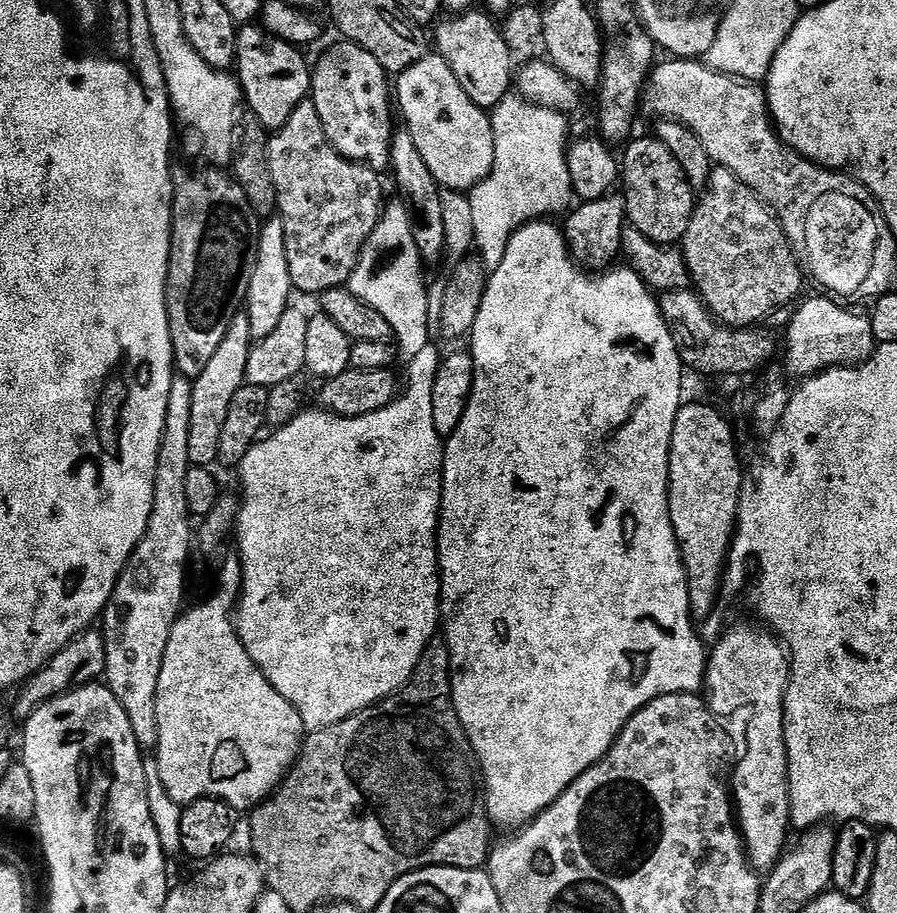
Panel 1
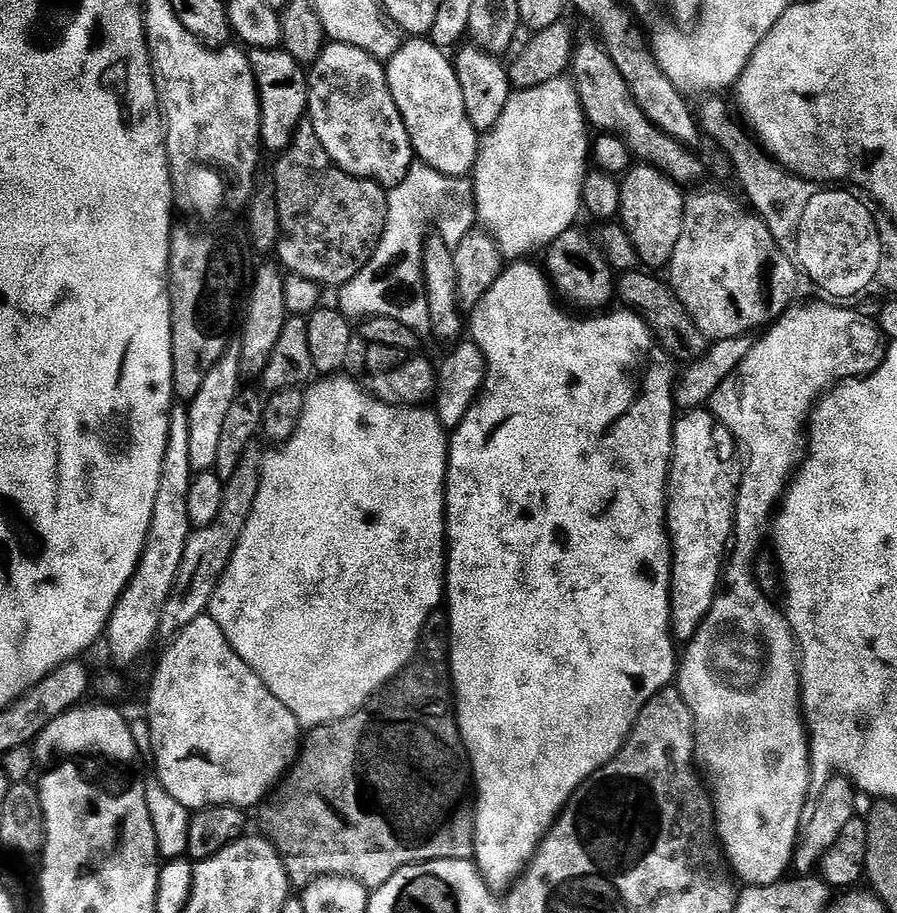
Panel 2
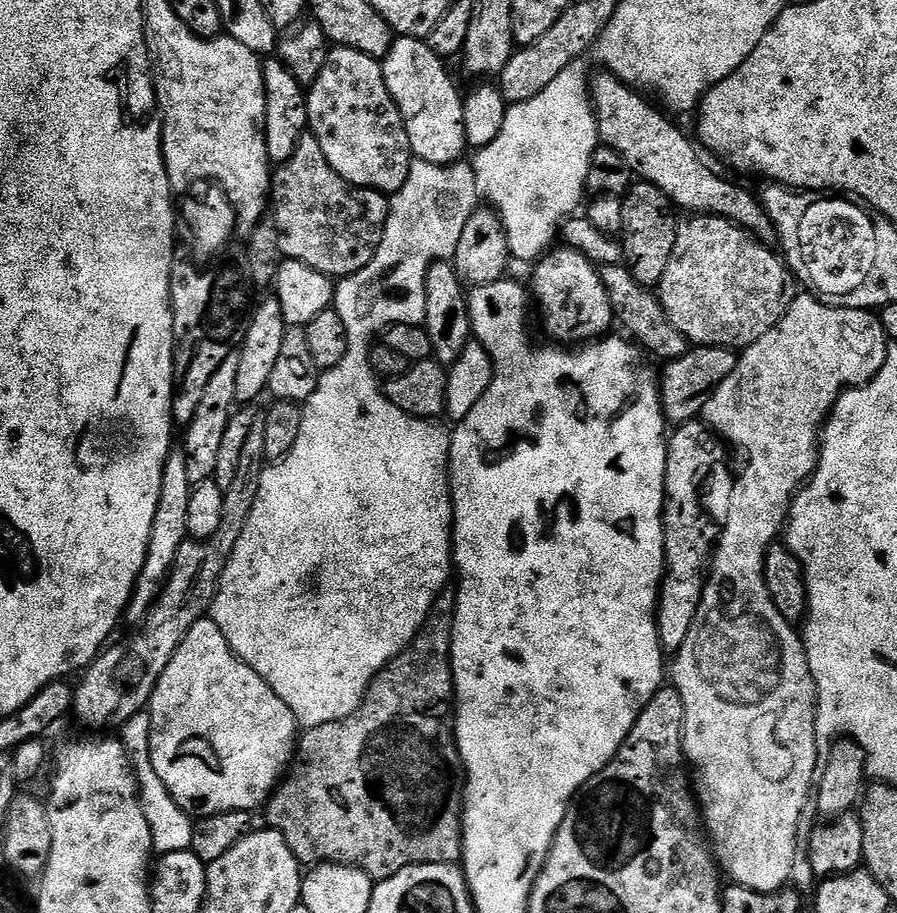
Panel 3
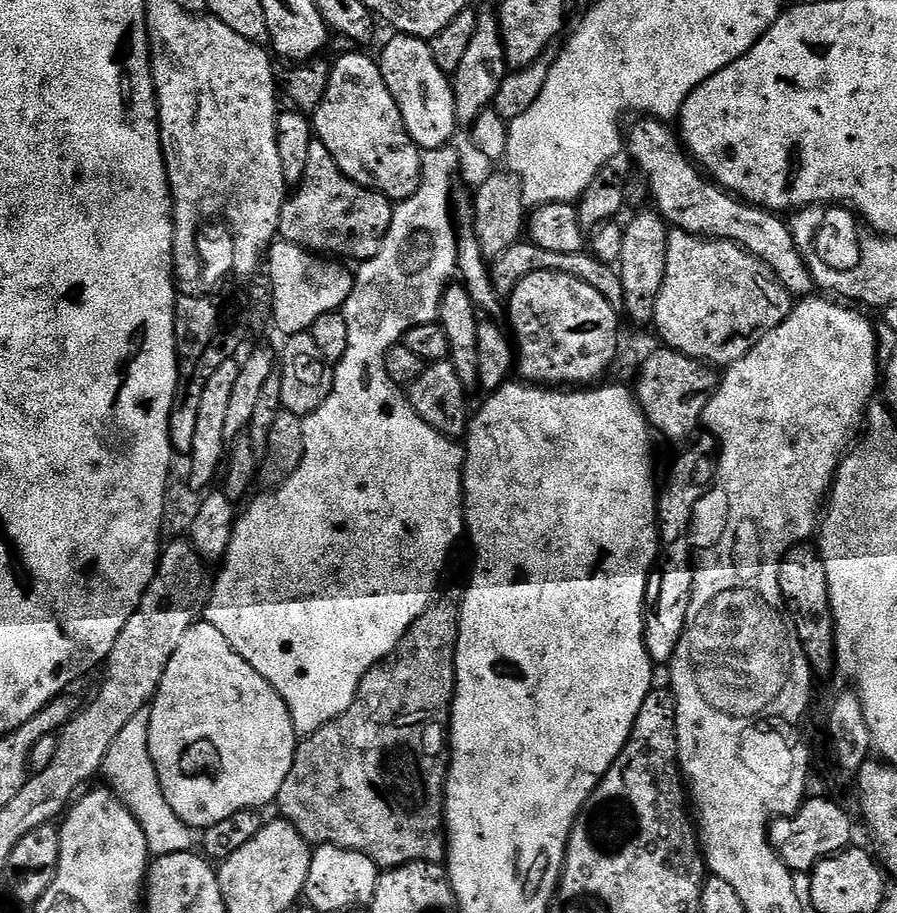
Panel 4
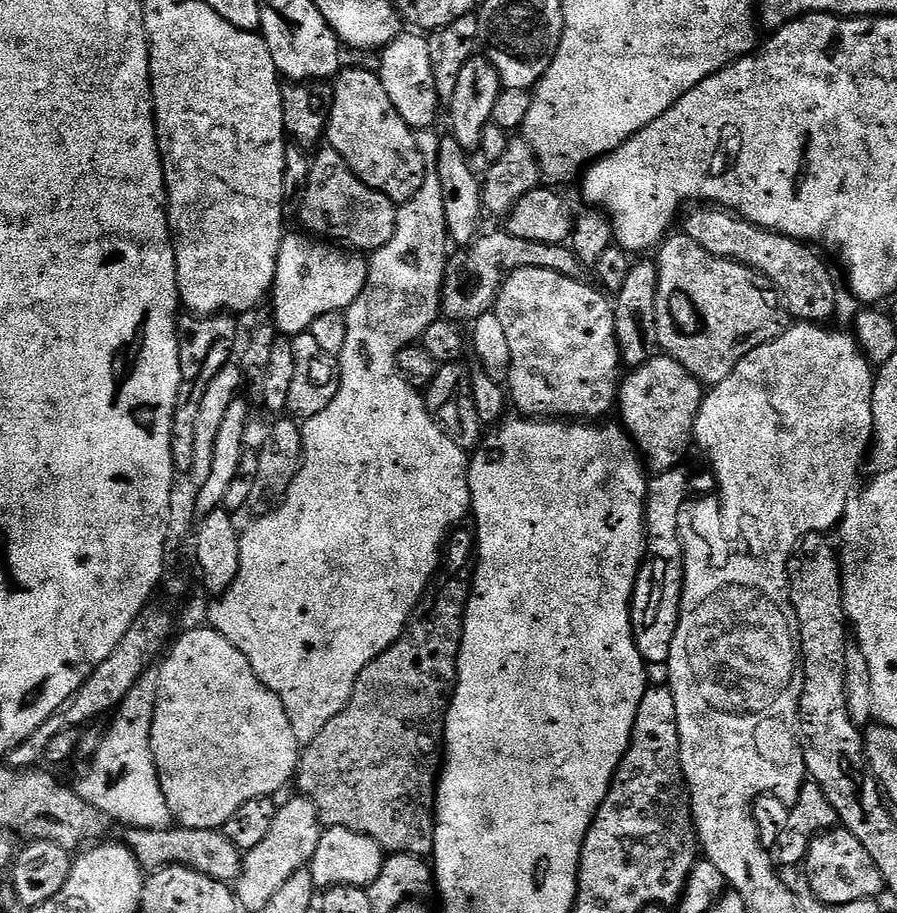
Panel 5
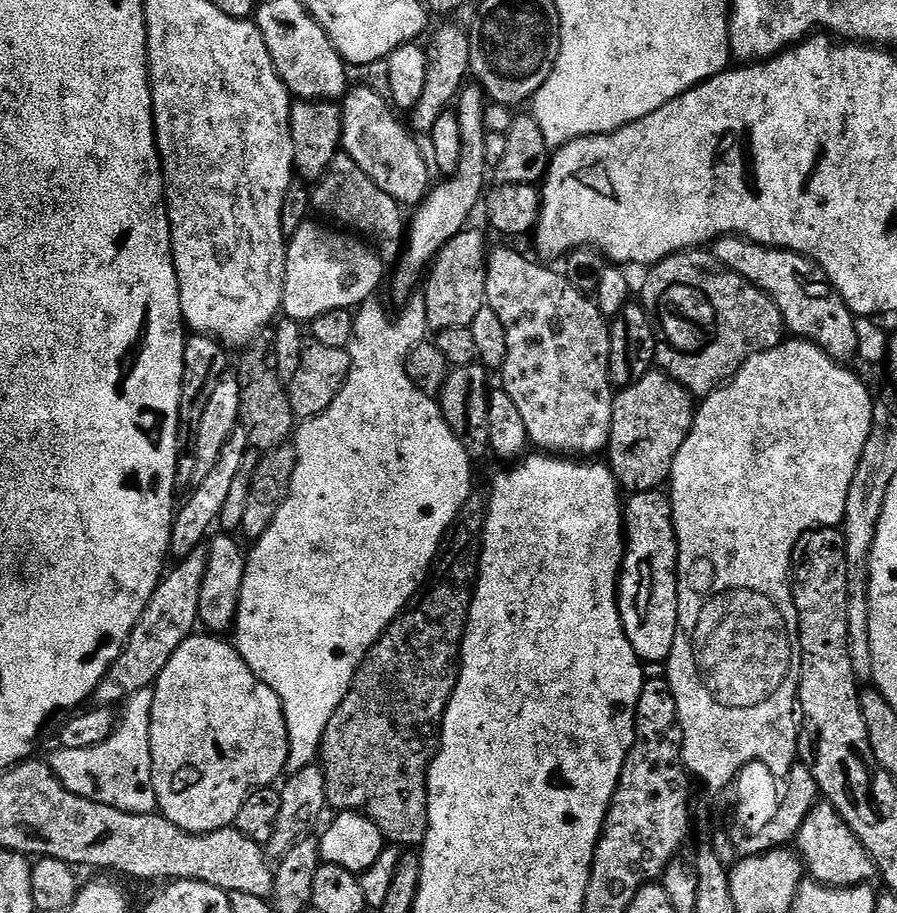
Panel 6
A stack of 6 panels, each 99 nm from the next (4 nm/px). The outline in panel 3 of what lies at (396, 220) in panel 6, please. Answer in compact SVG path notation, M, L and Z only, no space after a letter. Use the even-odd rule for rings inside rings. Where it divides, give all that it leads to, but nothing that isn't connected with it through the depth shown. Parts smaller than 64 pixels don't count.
M305 134L298 142L294 156L272 173L270 212L280 231L278 246L281 257L302 262L333 278L352 276L372 261L384 237L389 203L389 197L385 193L354 186L342 174L338 174L327 161L318 138L311 134Z

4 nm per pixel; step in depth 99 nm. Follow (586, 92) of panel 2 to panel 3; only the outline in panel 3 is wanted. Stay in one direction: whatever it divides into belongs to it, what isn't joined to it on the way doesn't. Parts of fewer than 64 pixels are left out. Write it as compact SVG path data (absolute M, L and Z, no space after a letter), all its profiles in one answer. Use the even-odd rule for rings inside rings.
M597 71L590 80L590 95L592 107L596 110L596 122L600 125L600 138L607 147L624 155L631 166L633 173L638 174L639 179L645 184L658 186L677 209L685 208L688 214L711 214L721 216L739 224L747 232L751 232L758 240L772 246L777 243L776 228L770 217L767 216L757 193L747 192L740 184L731 184L724 176L719 176L706 161L700 157L701 149L697 141L692 140L676 124L671 124L654 105L647 95L641 94L637 89L626 85L612 72Z

